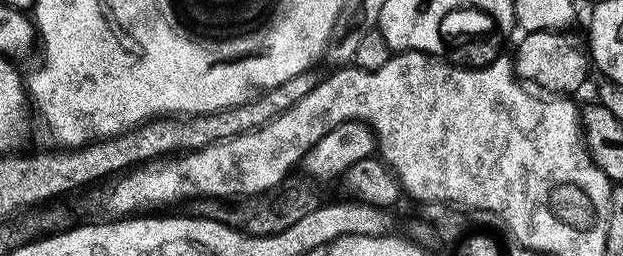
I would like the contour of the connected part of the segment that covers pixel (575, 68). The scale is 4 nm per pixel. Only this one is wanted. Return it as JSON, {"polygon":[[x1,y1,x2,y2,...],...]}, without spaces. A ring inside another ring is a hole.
{"polygon":[[531,31,522,34,517,52,512,52,513,72,526,85,541,83,546,96,573,97,589,79,591,60,589,52,575,36,565,31]]}

